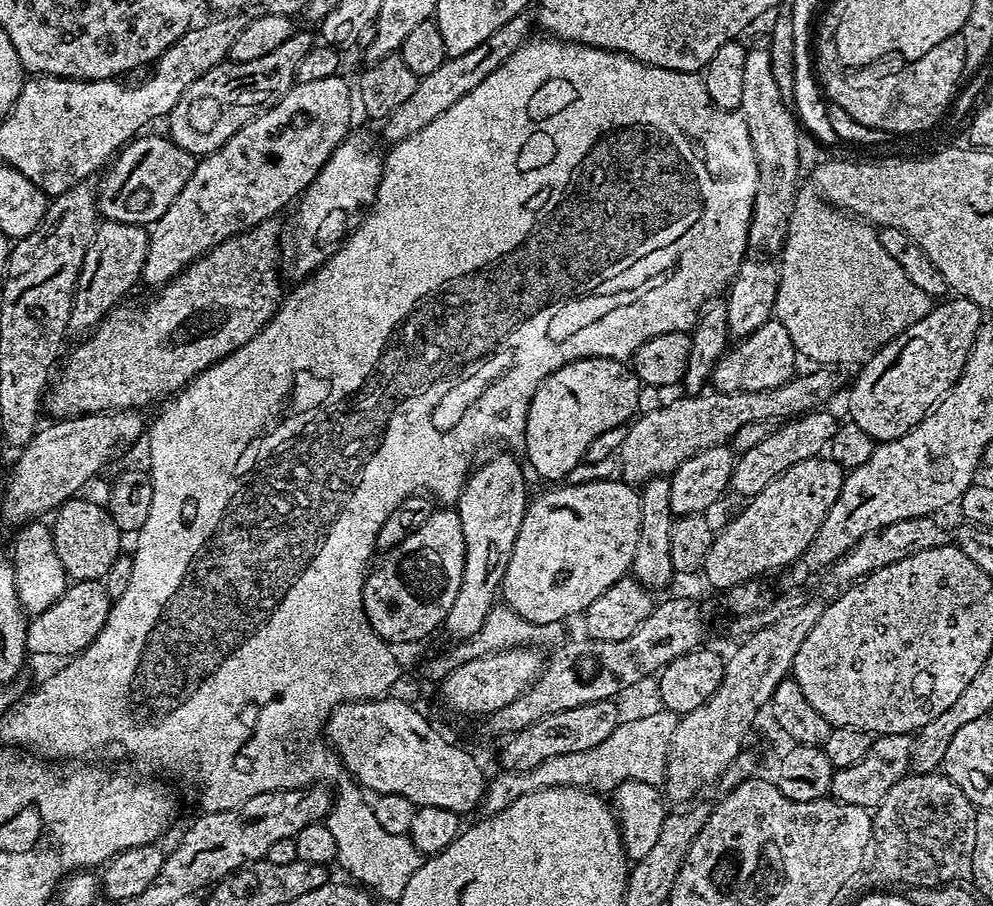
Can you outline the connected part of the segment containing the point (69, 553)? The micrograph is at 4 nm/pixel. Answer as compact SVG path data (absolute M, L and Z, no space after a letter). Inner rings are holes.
M84 498L66 501L55 513L56 521L51 521L50 524L54 546L58 550L58 558L62 558L66 574L73 581L103 581L114 562L122 555L122 533L103 503L95 504L92 500L80 499Z

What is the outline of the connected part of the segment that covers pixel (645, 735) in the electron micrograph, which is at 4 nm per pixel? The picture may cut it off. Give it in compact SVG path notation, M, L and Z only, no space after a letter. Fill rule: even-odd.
M663 708L658 714L620 723L610 737L588 750L588 768L568 768L568 783L573 788L586 788L598 794L610 794L624 781L663 785L666 754L678 720L677 713Z

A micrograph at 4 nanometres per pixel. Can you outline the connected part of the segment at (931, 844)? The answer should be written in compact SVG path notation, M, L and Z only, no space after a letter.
M909 774L904 776L894 786L890 786L890 790L886 794L886 798L882 798L882 802L874 809L872 817L872 843L874 845L874 856L876 852L876 860L880 863L880 872L888 880L893 880L896 884L904 884L908 888L938 888L941 884L950 884L959 881L959 876L968 876L972 871L972 859L975 850L975 832L976 832L976 816L977 809L971 800L966 798L966 794L955 782L949 780L943 774Z

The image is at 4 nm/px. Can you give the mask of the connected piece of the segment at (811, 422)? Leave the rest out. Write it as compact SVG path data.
M813 410L795 420L781 423L777 427L780 429L777 432L769 431L766 439L758 442L758 446L739 453L738 459L732 465L731 491L733 493L736 491L738 495L744 496L743 498L757 496L790 466L817 459L823 453L820 451L823 448L825 451L831 445L838 427L838 420L835 420L830 413L820 411L824 410Z

